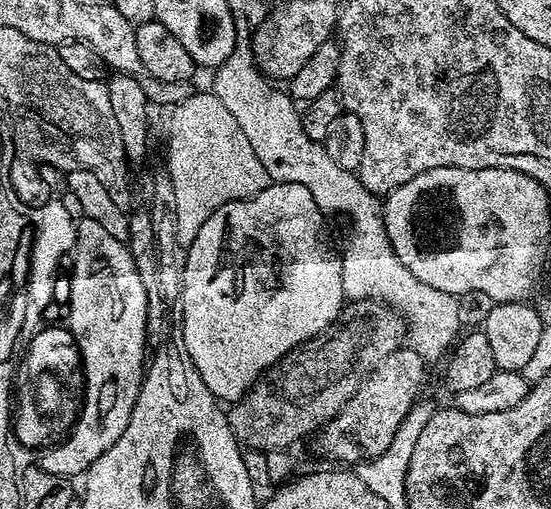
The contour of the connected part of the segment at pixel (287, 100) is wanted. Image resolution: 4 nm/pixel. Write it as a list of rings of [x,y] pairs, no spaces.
[[[239,41],[227,59],[213,72],[212,93],[222,102],[224,109],[236,117],[236,125],[240,125],[244,137],[248,137],[252,153],[260,157],[260,165],[264,165],[273,182],[304,185],[308,193],[312,193],[323,215],[347,215],[350,218],[350,236],[346,239],[346,248],[340,251],[346,299],[376,299],[380,303],[390,304],[404,320],[408,345],[425,363],[434,365],[459,338],[457,298],[440,293],[440,289],[434,289],[432,285],[412,277],[412,273],[400,265],[386,236],[379,196],[372,194],[358,180],[355,172],[340,169],[340,165],[328,157],[325,146],[312,141],[312,137],[304,133],[299,108],[294,108],[295,100],[283,88],[283,92],[278,88],[281,86],[266,78],[255,63],[251,44]]]

